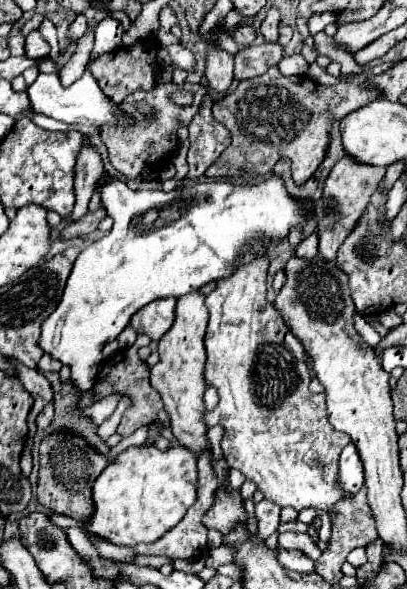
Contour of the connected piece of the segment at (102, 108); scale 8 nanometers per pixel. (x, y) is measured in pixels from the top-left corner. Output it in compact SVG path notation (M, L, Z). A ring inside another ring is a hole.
M88 69L85 70L84 76L80 80L76 80L72 86L62 88L60 80L56 74L40 74L38 80L26 90L32 102L32 108L36 112L42 112L54 120L66 122L66 124L80 124L84 128L102 128L102 126L118 126L118 128L132 128L136 124L136 120L126 114L120 104L114 104L114 100L110 100L100 84L96 84L96 80Z

